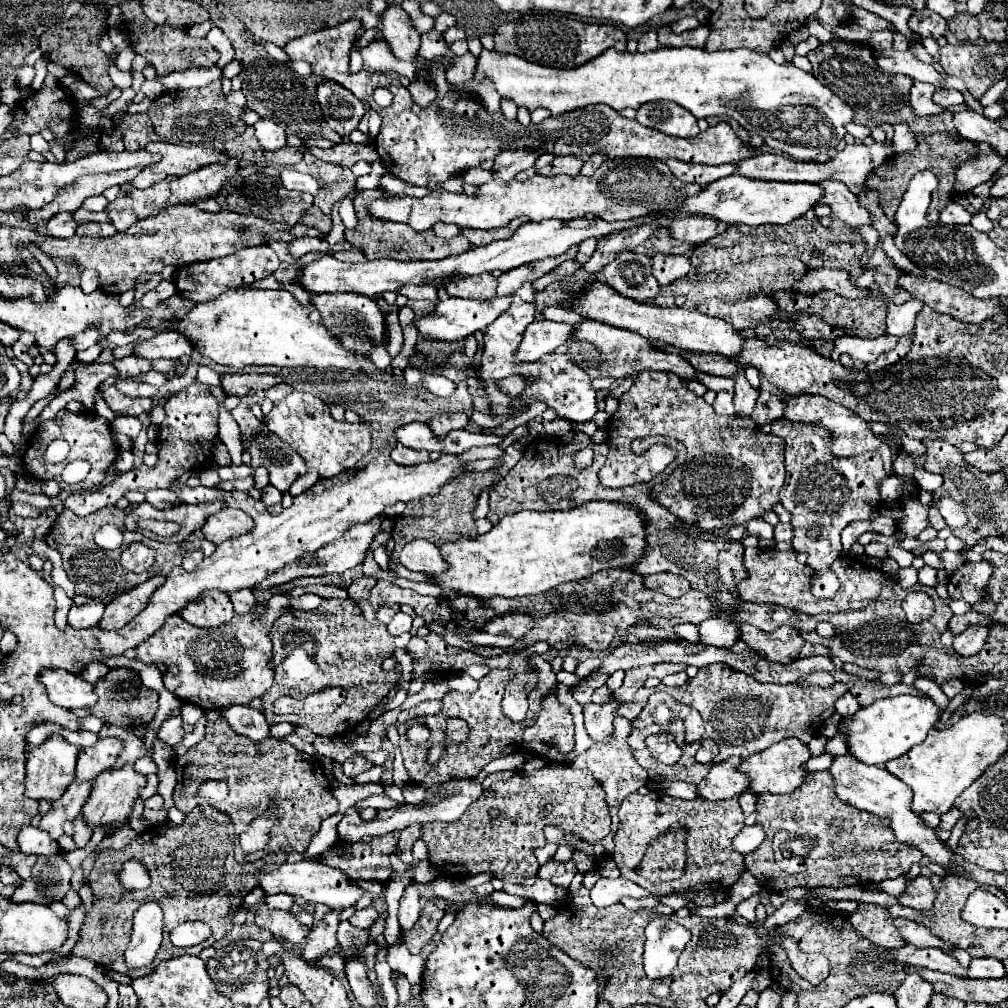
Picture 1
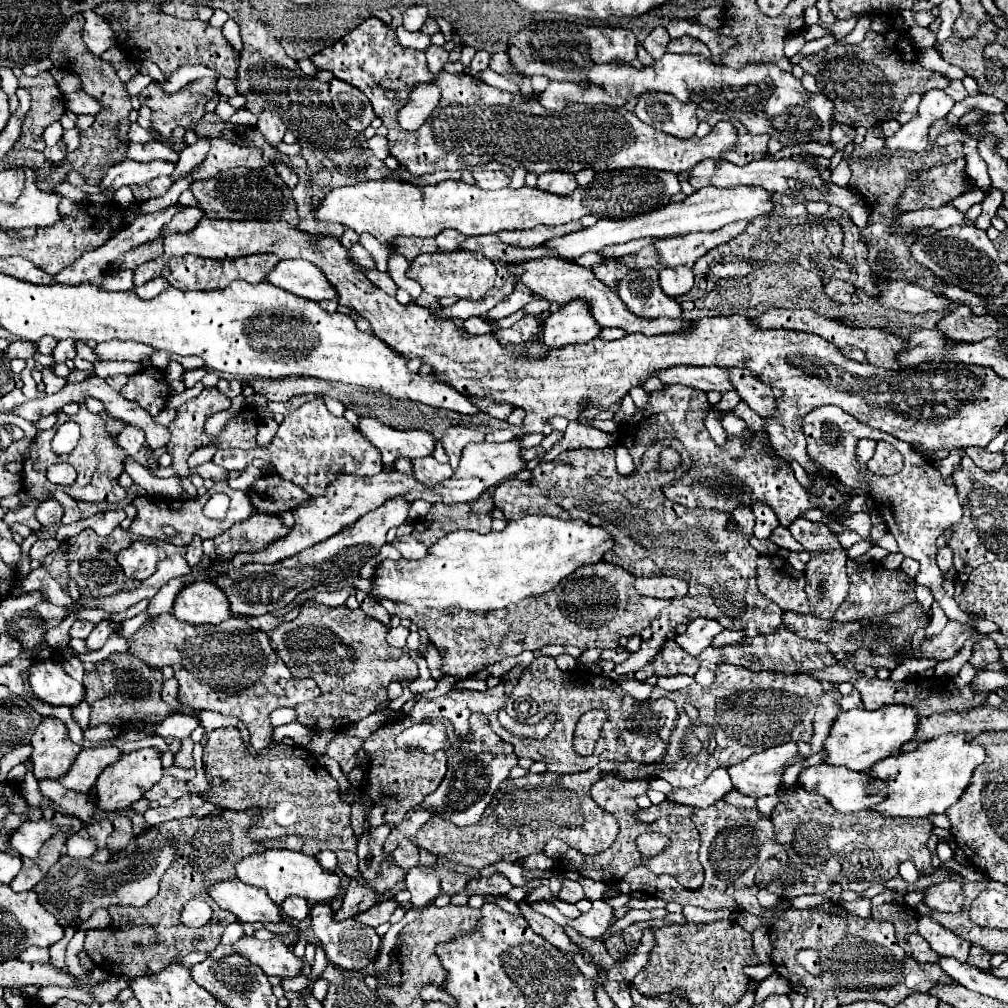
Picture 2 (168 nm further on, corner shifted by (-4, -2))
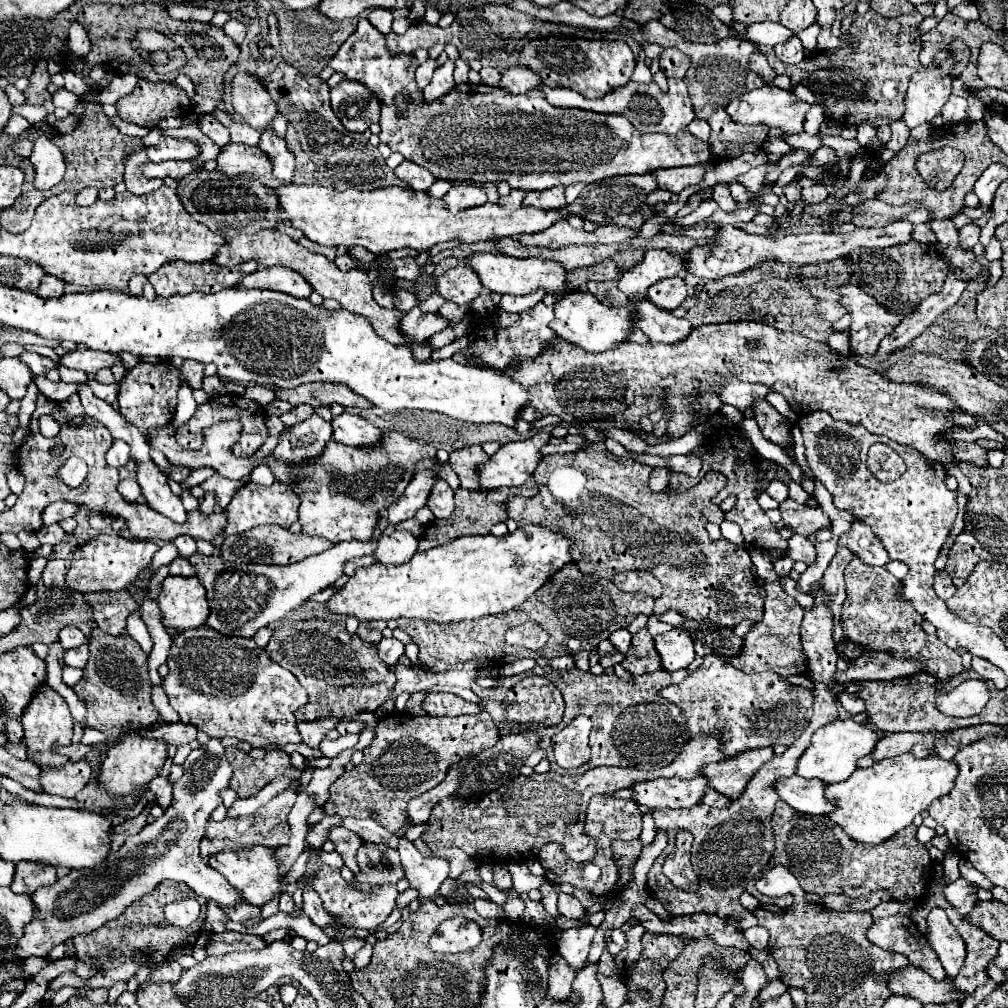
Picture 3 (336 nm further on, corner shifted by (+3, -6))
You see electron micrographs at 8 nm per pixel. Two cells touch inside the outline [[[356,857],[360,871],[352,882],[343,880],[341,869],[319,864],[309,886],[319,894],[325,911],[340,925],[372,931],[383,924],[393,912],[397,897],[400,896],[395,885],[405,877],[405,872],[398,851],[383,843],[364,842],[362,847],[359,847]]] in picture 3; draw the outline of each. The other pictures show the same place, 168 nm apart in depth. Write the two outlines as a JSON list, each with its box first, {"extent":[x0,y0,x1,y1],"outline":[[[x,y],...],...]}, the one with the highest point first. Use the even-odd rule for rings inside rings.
[{"extent":[352,842,405,892],"outline":[[[364,842],[356,857],[360,871],[352,882],[361,891],[369,892],[383,885],[396,885],[405,877],[400,854],[386,844]]]},{"extent":[309,864,400,931],"outline":[[[319,864],[315,874],[309,882],[309,886],[319,894],[323,908],[327,911],[334,920],[337,920],[340,925],[347,928],[365,928],[372,931],[383,924],[393,912],[397,897],[400,896],[394,884],[383,885],[382,887],[373,888],[371,891],[361,891],[355,888],[353,882],[346,882],[341,877],[341,869],[331,868],[331,866]]]}]

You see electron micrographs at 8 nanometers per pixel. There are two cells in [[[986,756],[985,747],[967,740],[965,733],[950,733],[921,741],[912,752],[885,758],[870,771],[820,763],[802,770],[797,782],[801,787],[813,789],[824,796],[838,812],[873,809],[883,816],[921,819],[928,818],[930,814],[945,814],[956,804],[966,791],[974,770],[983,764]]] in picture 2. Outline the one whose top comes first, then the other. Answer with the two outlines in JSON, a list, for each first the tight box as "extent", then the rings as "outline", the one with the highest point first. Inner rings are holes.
[{"extent":[869,733,986,819],"outline":[[[950,733],[921,741],[912,752],[885,758],[869,771],[872,776],[887,781],[887,798],[873,810],[883,816],[911,819],[945,814],[964,794],[974,770],[983,764],[986,756],[985,747],[967,740],[965,733]]]},{"extent":[797,763,887,813],"outline":[[[820,763],[817,766],[809,766],[802,770],[797,781],[801,787],[813,789],[833,804],[838,812],[851,813],[869,811],[878,807],[887,798],[887,781],[872,776],[869,771],[856,771],[846,766]]]}]

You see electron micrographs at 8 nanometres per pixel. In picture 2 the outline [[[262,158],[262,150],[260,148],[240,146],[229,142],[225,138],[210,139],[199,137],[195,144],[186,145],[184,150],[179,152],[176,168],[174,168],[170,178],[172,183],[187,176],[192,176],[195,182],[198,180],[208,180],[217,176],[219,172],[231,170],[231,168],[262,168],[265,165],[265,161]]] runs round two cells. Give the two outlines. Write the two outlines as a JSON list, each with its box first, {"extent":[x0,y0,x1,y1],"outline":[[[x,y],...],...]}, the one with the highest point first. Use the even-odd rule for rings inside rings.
[{"extent":[170,137,210,183],"outline":[[[199,137],[195,144],[186,145],[184,150],[179,152],[176,168],[174,168],[174,172],[170,175],[172,183],[183,178],[182,174],[191,172],[192,168],[204,160],[210,149],[210,140],[210,138]]]},{"extent":[182,138,265,181],"outline":[[[225,138],[210,140],[210,149],[204,160],[192,168],[191,172],[182,174],[182,177],[192,176],[194,181],[208,180],[217,176],[219,172],[231,168],[244,167],[258,169],[265,165],[260,148],[244,147],[229,142]]]}]

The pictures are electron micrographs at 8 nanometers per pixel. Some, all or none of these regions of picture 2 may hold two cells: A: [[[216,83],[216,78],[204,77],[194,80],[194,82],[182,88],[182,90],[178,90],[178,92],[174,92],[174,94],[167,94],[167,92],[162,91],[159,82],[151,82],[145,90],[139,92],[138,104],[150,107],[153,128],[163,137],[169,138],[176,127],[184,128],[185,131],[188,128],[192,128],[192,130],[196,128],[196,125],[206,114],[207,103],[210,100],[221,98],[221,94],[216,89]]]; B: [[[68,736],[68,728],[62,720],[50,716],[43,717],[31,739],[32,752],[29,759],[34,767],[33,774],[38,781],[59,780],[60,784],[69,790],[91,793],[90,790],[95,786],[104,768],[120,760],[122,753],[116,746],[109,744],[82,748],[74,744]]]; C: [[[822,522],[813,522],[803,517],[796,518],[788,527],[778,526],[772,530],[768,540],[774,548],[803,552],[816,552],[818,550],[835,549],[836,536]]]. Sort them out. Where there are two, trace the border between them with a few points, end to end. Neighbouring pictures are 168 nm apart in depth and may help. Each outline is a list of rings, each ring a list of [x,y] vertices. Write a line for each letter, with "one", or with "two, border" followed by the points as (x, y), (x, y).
A: one
B: two, border (82, 748), (69, 770), (58, 779)
C: two, border (787, 527), (786, 529), (790, 535), (804, 549)

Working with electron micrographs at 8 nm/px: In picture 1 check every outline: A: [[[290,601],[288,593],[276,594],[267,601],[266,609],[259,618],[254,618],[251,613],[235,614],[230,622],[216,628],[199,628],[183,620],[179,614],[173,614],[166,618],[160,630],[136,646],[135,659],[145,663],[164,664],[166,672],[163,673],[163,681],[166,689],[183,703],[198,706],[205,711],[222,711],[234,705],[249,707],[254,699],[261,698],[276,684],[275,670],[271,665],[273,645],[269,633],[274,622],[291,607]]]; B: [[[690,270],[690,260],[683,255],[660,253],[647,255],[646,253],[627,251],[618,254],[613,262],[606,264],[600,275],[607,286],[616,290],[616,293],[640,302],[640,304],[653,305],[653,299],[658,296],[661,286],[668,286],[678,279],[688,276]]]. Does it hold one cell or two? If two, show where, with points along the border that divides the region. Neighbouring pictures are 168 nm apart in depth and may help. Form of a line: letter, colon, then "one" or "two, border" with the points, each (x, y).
A: one
B: two, border (651, 255), (651, 274), (660, 287)

